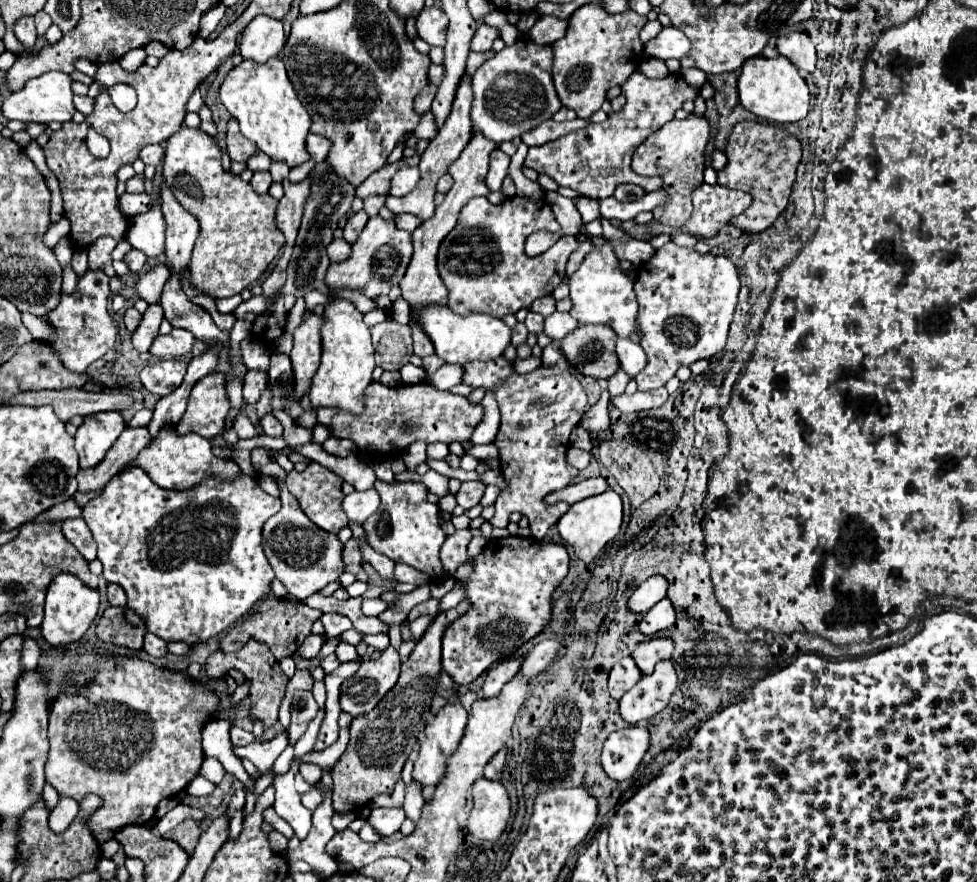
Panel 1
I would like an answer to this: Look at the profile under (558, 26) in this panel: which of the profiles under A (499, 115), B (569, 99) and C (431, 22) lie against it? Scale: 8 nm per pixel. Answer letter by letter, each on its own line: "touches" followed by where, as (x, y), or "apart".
A: touches (537, 42)
B: touches (564, 35)
C: apart

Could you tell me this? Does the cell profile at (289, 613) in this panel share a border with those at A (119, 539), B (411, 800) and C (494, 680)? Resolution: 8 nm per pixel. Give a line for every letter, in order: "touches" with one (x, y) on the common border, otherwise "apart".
A: touches (233, 624)
B: apart
C: apart

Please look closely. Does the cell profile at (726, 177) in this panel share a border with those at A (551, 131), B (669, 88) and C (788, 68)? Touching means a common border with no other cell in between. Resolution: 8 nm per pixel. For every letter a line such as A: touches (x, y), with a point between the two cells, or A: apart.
A: apart
B: apart
C: touches (768, 122)

